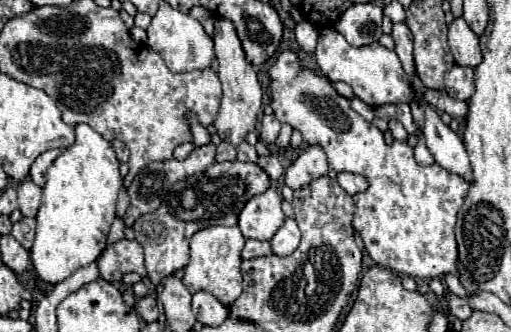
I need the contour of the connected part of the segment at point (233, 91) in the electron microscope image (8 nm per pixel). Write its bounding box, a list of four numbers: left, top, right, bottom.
[213,19,263,147]

